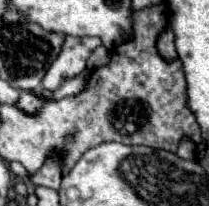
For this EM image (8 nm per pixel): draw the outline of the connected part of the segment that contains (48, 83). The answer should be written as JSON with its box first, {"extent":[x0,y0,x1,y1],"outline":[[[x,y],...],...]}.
{"extent":[42,35,100,91],"outline":[[[66,35],[64,43],[60,47],[58,57],[52,61],[50,69],[46,71],[42,85],[48,91],[54,91],[62,85],[64,79],[70,79],[74,75],[80,75],[86,71],[86,61],[92,55],[92,51],[100,45],[98,37],[72,37]]]}

